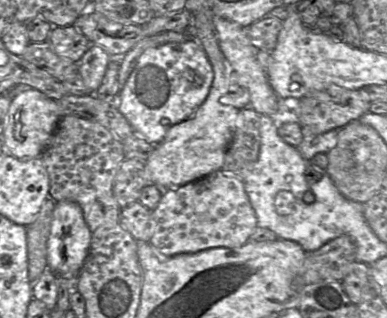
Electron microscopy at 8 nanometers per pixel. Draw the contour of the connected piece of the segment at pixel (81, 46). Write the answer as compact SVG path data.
M75 26L53 27L48 41L61 57L78 63L90 47L89 39Z

